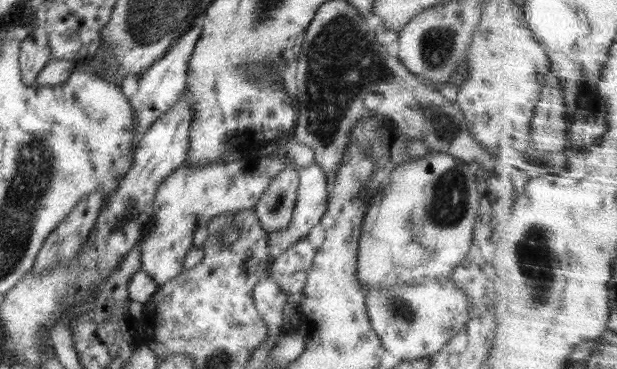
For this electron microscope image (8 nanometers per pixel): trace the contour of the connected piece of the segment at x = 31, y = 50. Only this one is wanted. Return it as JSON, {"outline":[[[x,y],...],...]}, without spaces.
{"outline":[[[30,34],[23,40],[18,61],[22,80],[27,86],[37,87],[37,76],[47,64],[49,56],[49,48],[39,47]]]}

